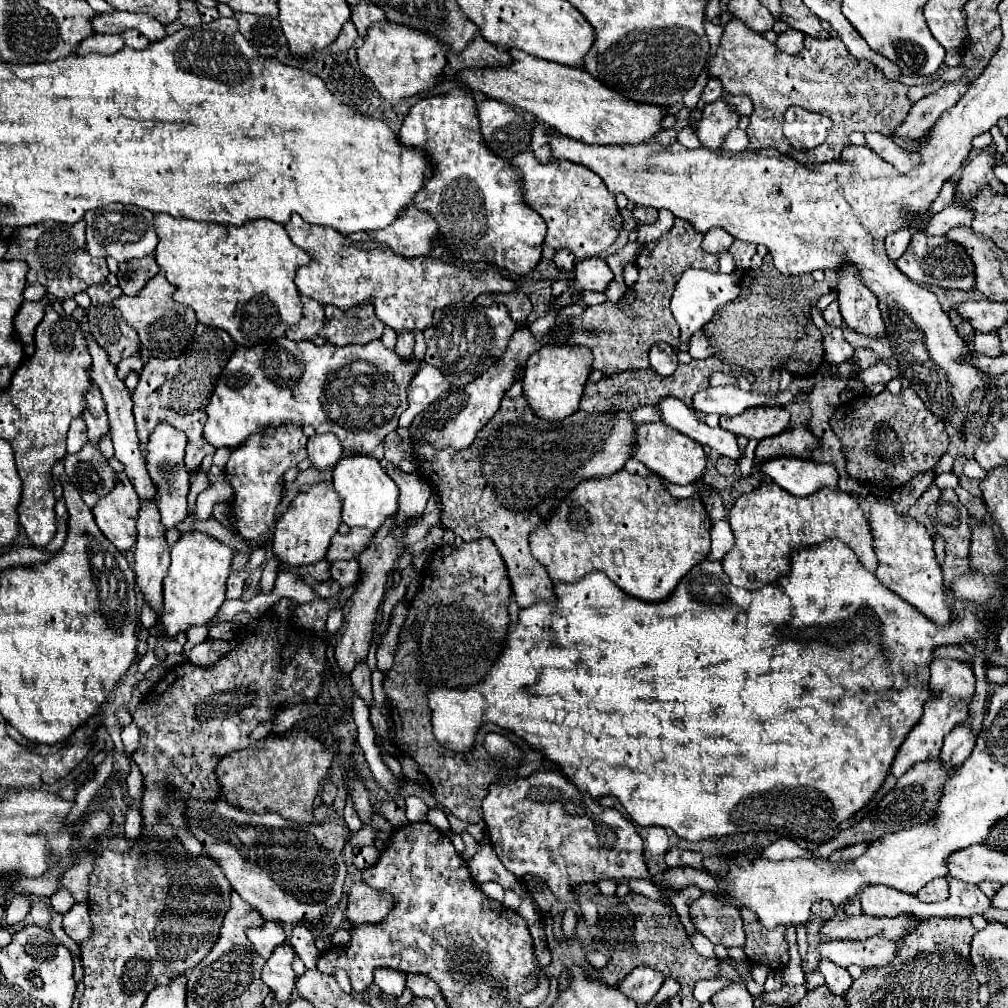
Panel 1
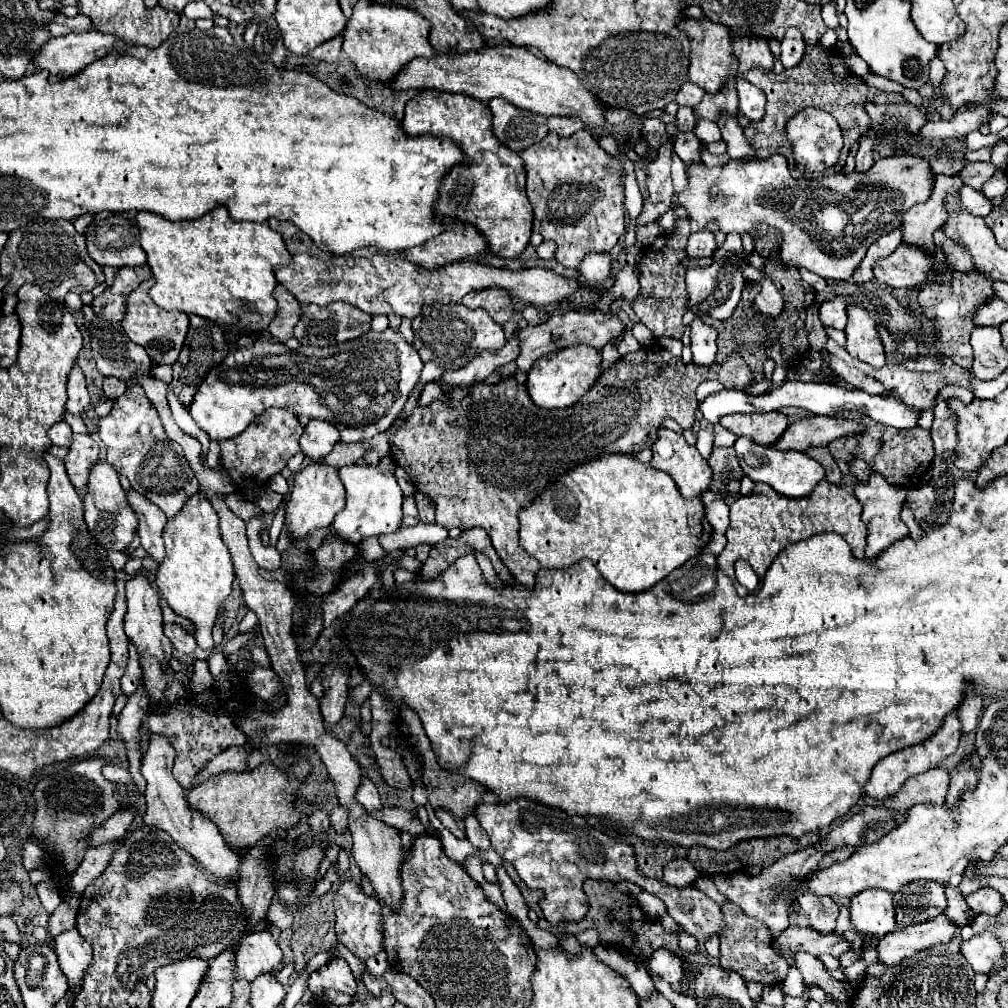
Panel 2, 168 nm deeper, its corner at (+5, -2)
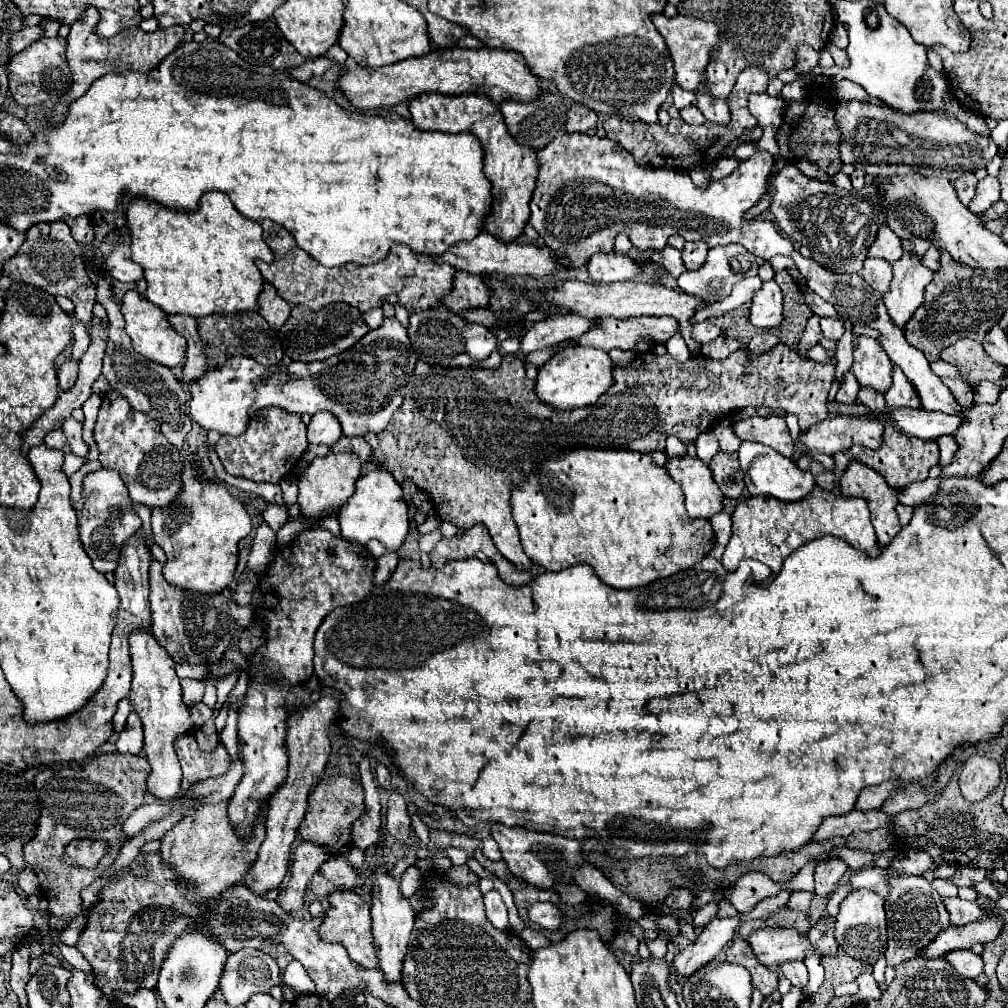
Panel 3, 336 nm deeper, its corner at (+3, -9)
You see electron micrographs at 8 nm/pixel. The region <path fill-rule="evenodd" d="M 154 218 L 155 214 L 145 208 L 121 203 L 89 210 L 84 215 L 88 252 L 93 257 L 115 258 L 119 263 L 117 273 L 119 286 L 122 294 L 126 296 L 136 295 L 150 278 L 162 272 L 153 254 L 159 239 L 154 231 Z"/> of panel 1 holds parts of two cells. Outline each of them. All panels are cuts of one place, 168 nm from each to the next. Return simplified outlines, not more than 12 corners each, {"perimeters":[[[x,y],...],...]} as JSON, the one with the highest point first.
{"perimeters":[[[112,203],[89,210],[87,250],[118,263],[153,254],[155,214]],[[154,254],[119,263],[122,294],[136,295],[161,272]]]}

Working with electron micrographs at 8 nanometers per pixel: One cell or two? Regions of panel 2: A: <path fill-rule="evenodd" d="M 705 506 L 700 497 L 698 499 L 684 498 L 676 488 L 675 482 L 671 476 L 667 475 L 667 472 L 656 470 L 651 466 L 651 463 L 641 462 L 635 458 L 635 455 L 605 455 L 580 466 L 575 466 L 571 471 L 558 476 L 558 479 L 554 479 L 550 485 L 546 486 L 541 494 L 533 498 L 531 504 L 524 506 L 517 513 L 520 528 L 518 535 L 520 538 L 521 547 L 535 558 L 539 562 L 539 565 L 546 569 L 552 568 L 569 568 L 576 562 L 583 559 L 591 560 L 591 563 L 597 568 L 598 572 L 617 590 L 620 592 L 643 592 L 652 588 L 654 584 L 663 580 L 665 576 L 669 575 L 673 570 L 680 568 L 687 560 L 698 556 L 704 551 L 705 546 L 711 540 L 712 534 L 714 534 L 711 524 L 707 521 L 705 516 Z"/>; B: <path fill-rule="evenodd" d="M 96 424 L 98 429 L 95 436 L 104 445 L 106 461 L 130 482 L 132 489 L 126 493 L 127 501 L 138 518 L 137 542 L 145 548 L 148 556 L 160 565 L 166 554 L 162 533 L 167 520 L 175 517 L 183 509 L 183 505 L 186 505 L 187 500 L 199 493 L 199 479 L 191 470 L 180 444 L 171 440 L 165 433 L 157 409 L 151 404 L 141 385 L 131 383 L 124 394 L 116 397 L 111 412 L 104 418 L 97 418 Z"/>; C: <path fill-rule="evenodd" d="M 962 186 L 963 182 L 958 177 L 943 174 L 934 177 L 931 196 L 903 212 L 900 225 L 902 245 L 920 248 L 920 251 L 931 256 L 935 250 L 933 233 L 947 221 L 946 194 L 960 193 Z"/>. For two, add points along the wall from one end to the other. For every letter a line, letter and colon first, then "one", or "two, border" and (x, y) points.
A: one
B: two, border (132, 488), (134, 491), (144, 495), (167, 519)
C: one

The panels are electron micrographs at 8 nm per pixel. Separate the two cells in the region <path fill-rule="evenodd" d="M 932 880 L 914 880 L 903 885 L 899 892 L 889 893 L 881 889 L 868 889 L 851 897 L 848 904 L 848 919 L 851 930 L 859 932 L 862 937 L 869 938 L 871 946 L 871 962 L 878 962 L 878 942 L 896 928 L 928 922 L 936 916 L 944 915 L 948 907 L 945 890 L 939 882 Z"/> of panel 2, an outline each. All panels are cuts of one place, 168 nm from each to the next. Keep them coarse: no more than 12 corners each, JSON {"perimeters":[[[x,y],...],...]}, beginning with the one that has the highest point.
{"perimeters":[[[939,882],[892,893],[897,928],[934,920],[948,907]],[[868,889],[851,897],[851,930],[878,942],[897,928],[892,893]]]}

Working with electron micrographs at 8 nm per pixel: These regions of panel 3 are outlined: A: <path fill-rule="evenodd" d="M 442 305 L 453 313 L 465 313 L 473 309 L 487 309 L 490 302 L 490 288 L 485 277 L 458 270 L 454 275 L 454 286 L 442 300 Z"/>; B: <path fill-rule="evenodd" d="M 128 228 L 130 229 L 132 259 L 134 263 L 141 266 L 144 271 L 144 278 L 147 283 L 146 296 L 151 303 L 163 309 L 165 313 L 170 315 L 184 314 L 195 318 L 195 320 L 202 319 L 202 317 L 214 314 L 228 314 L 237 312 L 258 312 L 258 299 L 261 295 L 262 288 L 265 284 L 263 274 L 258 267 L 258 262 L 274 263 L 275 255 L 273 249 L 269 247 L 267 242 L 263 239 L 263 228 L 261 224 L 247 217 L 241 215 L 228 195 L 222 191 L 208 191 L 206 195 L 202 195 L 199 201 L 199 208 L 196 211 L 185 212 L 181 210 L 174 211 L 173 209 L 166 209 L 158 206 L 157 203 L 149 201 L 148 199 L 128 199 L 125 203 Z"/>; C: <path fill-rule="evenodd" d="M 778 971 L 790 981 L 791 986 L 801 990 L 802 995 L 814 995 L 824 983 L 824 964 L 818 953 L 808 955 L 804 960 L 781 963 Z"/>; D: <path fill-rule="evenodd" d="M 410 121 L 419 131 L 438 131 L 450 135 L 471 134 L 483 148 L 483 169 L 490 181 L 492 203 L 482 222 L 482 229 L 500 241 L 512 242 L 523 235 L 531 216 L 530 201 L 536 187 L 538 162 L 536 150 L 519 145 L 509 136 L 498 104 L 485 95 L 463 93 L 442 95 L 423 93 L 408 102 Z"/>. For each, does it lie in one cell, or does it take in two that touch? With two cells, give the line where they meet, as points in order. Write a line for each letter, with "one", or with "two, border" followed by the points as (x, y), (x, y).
A: one
B: one
C: two, border (804, 960), (808, 976), (804, 986), (805, 994)
D: one

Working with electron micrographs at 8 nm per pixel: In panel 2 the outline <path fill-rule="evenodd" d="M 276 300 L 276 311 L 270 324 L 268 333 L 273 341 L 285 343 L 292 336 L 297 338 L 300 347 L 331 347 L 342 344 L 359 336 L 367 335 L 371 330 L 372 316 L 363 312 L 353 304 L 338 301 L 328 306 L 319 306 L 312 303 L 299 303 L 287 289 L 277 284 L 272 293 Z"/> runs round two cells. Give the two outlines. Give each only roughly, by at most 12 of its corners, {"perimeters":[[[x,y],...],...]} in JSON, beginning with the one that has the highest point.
{"perimeters":[[[279,283],[267,331],[285,343],[299,321],[300,303]],[[300,303],[292,336],[300,347],[331,347],[371,330],[353,304]]]}

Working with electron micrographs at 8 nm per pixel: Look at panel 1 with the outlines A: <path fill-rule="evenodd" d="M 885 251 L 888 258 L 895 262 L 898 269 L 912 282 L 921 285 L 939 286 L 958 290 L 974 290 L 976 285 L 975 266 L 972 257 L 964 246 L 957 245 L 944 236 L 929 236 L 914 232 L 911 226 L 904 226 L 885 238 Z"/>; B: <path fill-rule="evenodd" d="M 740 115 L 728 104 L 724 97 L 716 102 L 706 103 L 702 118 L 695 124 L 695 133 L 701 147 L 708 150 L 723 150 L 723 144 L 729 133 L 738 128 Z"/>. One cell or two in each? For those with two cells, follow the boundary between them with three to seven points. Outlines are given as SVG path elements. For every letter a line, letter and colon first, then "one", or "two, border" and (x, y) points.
A: two, border (914, 232), (903, 254), (895, 263)
B: one

